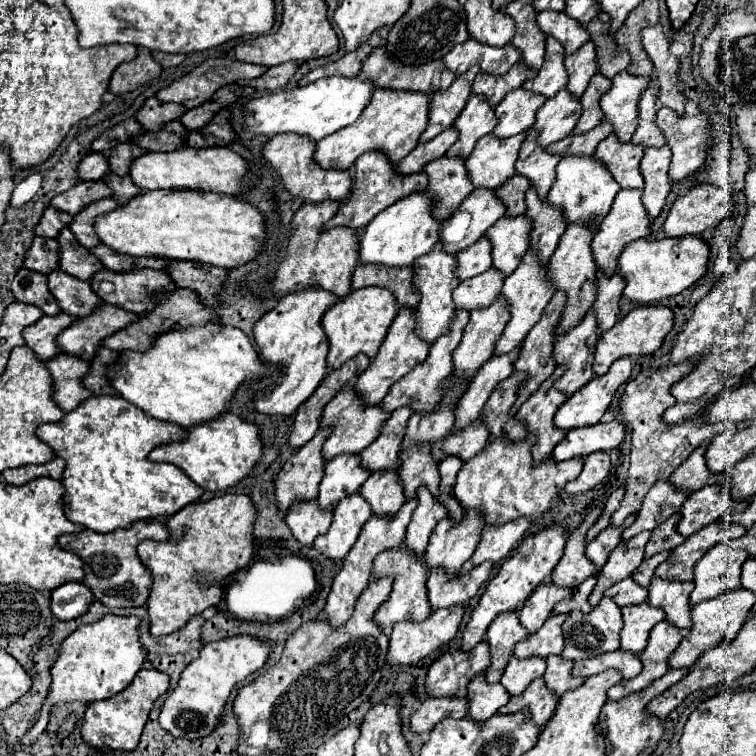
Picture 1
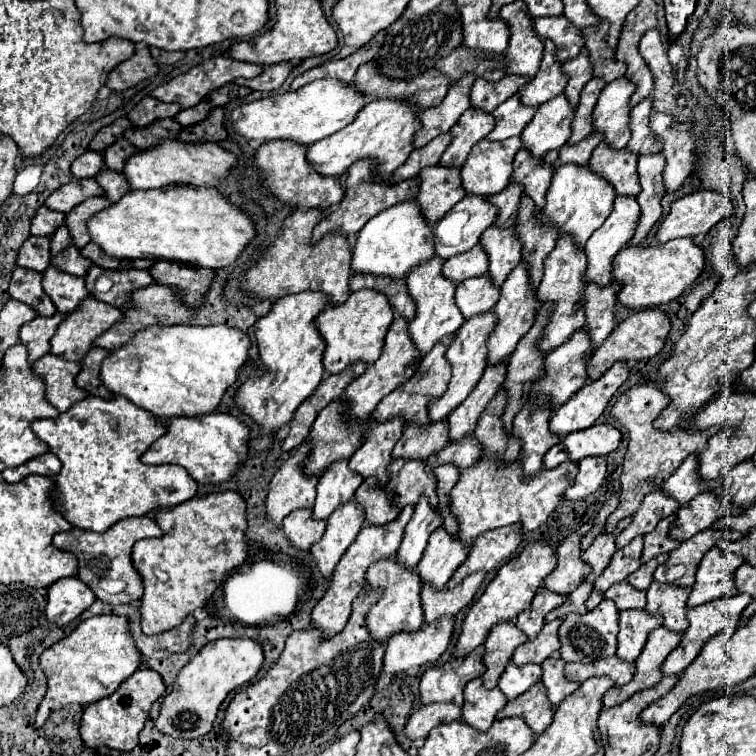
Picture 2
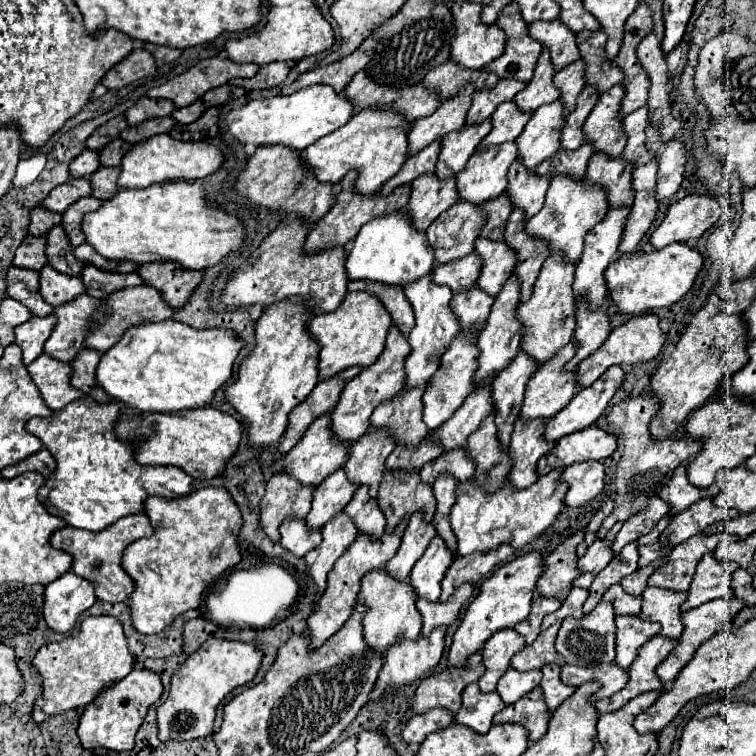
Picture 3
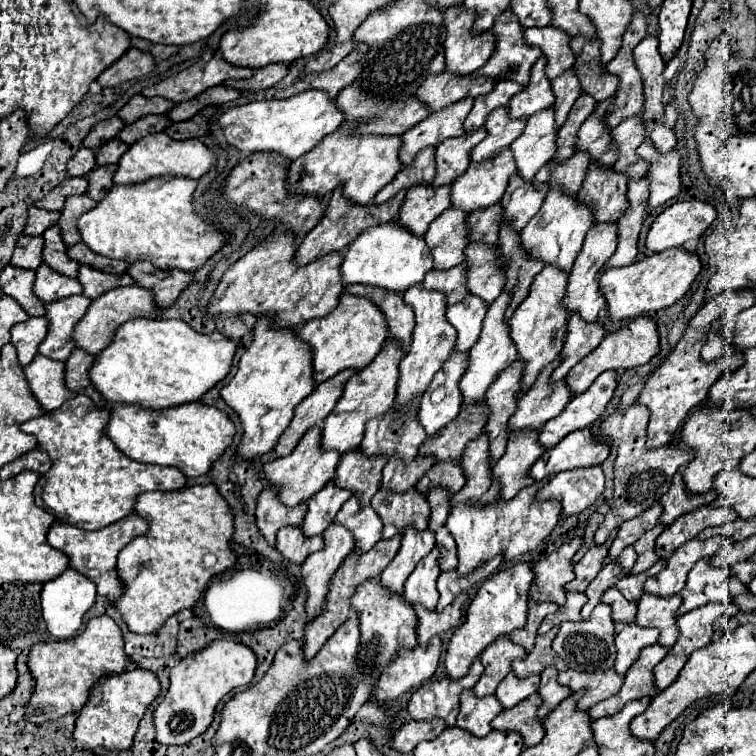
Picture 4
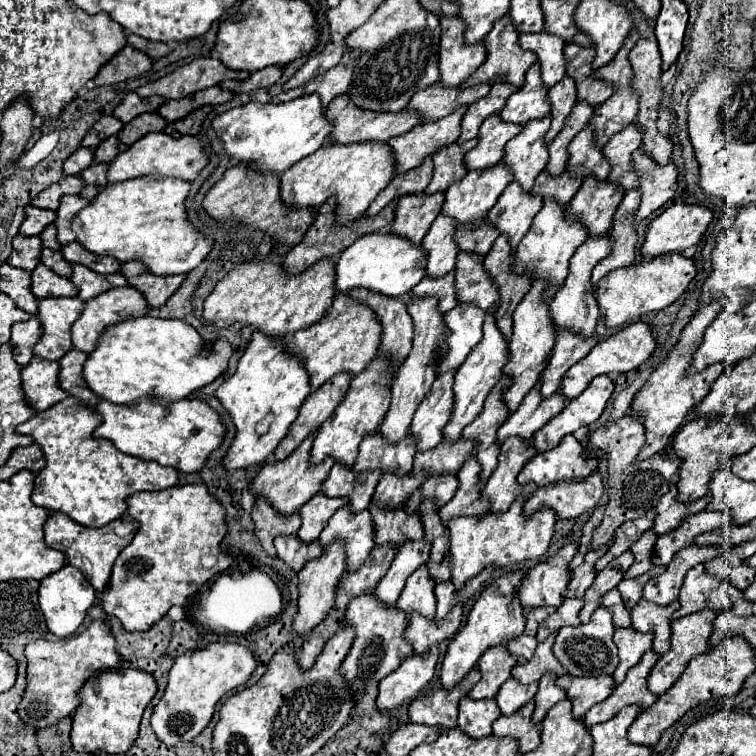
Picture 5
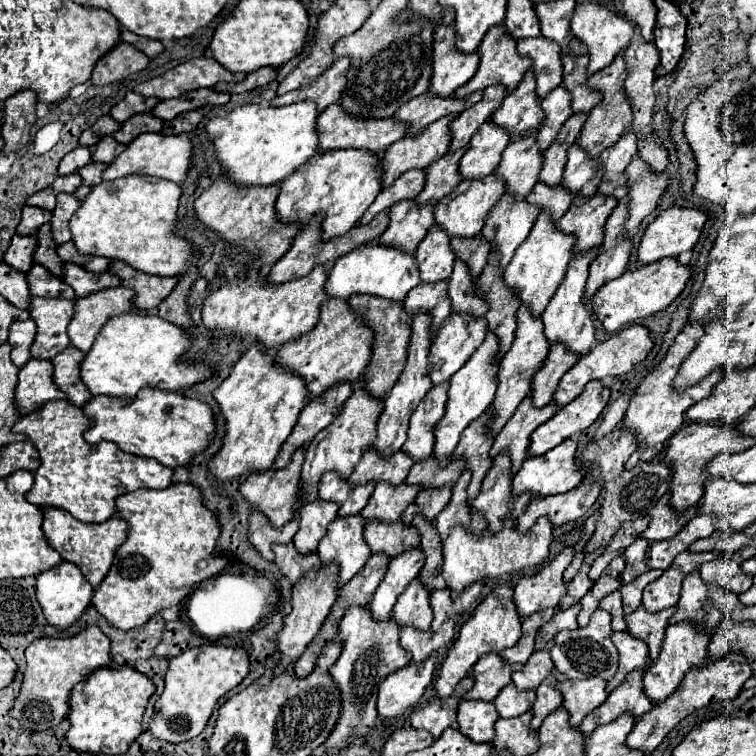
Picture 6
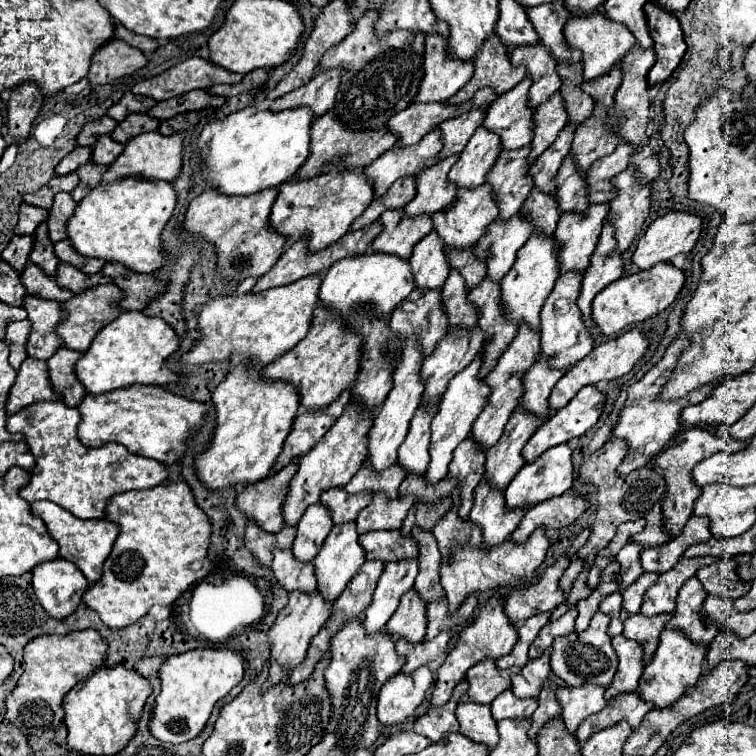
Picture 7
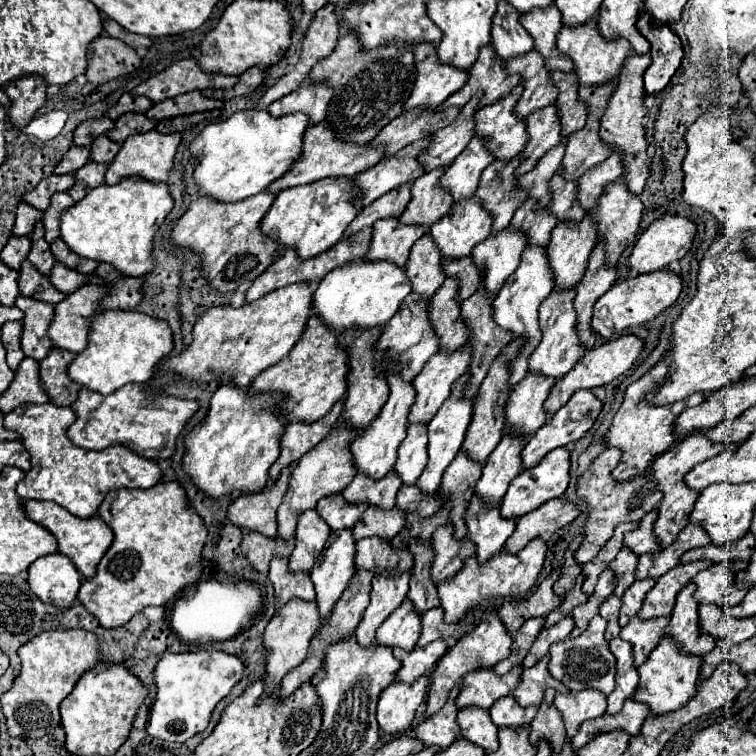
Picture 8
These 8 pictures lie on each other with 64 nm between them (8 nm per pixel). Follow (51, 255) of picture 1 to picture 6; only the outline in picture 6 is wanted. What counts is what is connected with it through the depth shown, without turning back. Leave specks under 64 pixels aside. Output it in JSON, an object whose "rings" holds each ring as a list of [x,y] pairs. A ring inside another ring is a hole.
{"rings":[[[14,236],[12,244],[4,256],[4,262],[20,272],[28,272],[34,264],[34,250],[36,250],[38,238],[36,236]]]}

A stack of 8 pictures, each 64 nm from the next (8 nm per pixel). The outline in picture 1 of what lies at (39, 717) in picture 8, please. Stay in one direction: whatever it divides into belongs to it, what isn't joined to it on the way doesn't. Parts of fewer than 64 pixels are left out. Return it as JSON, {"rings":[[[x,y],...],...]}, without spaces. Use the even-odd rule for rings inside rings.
{"rings":[[[106,614],[100,622],[82,626],[66,638],[66,642],[60,648],[58,660],[50,670],[52,684],[50,684],[50,694],[46,698],[44,710],[40,714],[40,720],[34,724],[34,728],[30,728],[28,734],[24,736],[26,744],[34,744],[38,736],[46,730],[48,712],[54,704],[74,702],[74,700],[88,704],[94,700],[106,700],[122,692],[134,680],[136,672],[144,666],[146,654],[148,654],[138,638],[138,626],[140,626],[138,616]]]}

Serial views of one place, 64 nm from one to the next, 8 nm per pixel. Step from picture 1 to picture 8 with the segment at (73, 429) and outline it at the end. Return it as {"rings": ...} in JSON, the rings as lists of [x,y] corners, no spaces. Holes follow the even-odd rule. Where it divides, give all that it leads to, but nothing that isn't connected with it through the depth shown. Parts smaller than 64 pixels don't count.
{"rings":[[[24,404],[4,416],[4,426],[22,436],[22,444],[30,452],[30,472],[18,484],[16,492],[22,500],[54,500],[78,518],[96,516],[98,506],[110,490],[150,488],[160,482],[162,472],[154,460],[146,460],[126,446],[108,446],[102,452],[88,452],[72,444],[66,436],[74,424],[72,408],[48,404]]]}

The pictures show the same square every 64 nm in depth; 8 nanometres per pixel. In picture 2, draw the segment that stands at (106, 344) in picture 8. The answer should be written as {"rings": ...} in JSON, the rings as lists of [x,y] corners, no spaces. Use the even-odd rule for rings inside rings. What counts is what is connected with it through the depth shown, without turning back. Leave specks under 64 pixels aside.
{"rings":[[[214,324],[214,326],[150,326],[134,334],[134,338],[120,350],[110,352],[104,360],[104,386],[120,396],[126,396],[136,406],[152,412],[158,418],[176,416],[204,416],[216,412],[224,392],[238,380],[240,368],[248,362],[250,338],[238,328]]]}

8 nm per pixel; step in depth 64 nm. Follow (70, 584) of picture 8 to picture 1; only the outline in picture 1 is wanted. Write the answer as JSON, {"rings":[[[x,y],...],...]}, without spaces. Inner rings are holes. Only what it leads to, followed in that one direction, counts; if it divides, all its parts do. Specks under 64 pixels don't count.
{"rings":[[[66,582],[52,592],[50,608],[52,608],[52,614],[60,620],[74,620],[82,616],[92,602],[94,602],[94,596],[88,586],[80,582]]]}

